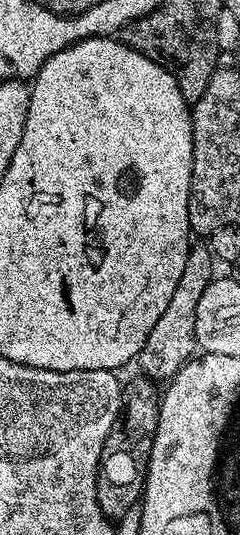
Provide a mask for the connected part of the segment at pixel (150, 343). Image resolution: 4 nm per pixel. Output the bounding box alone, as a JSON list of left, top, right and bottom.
[135,244,215,382]

